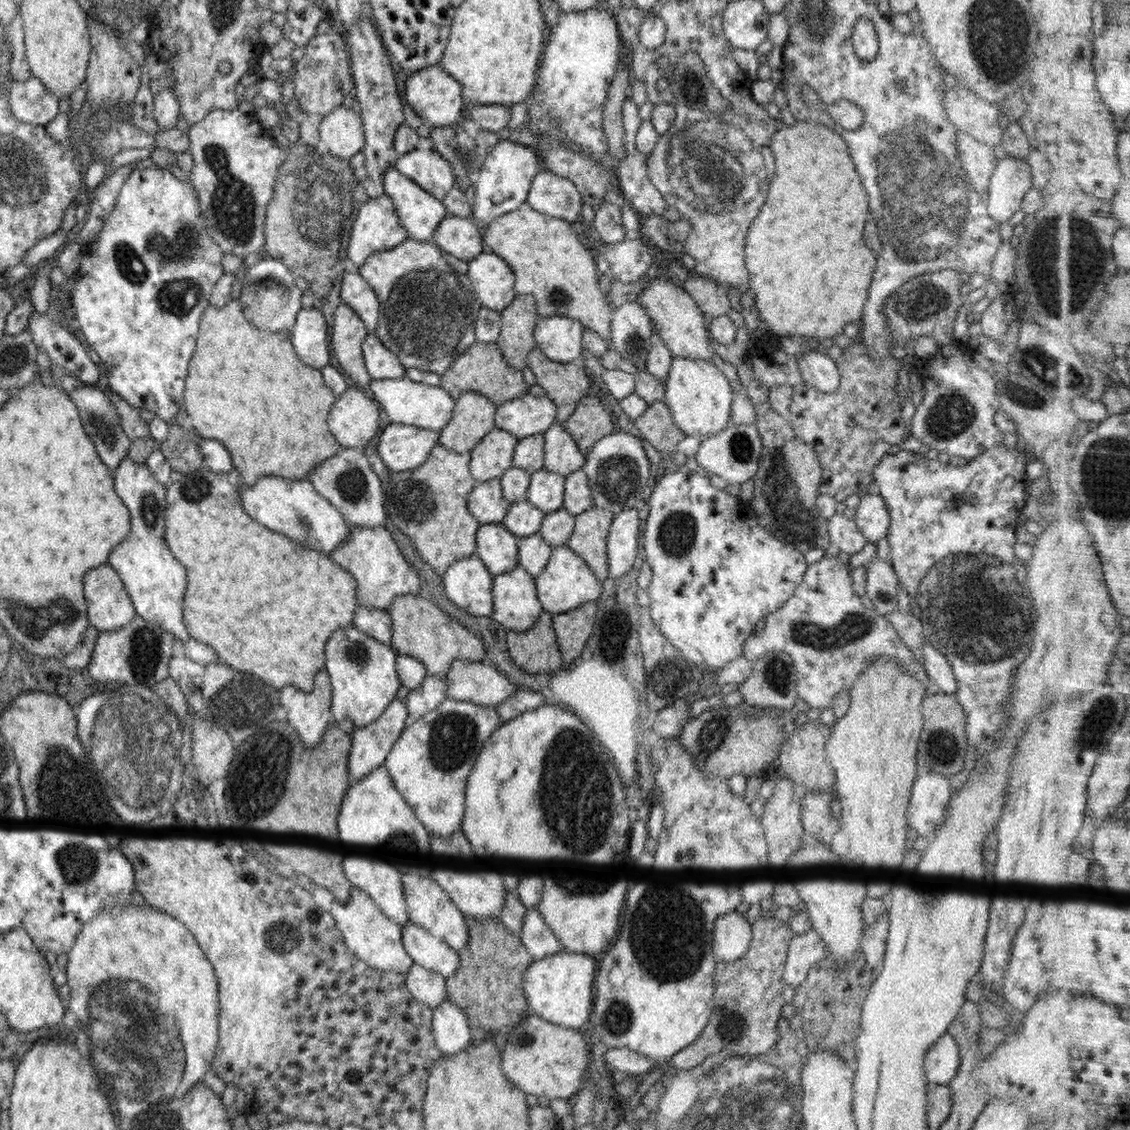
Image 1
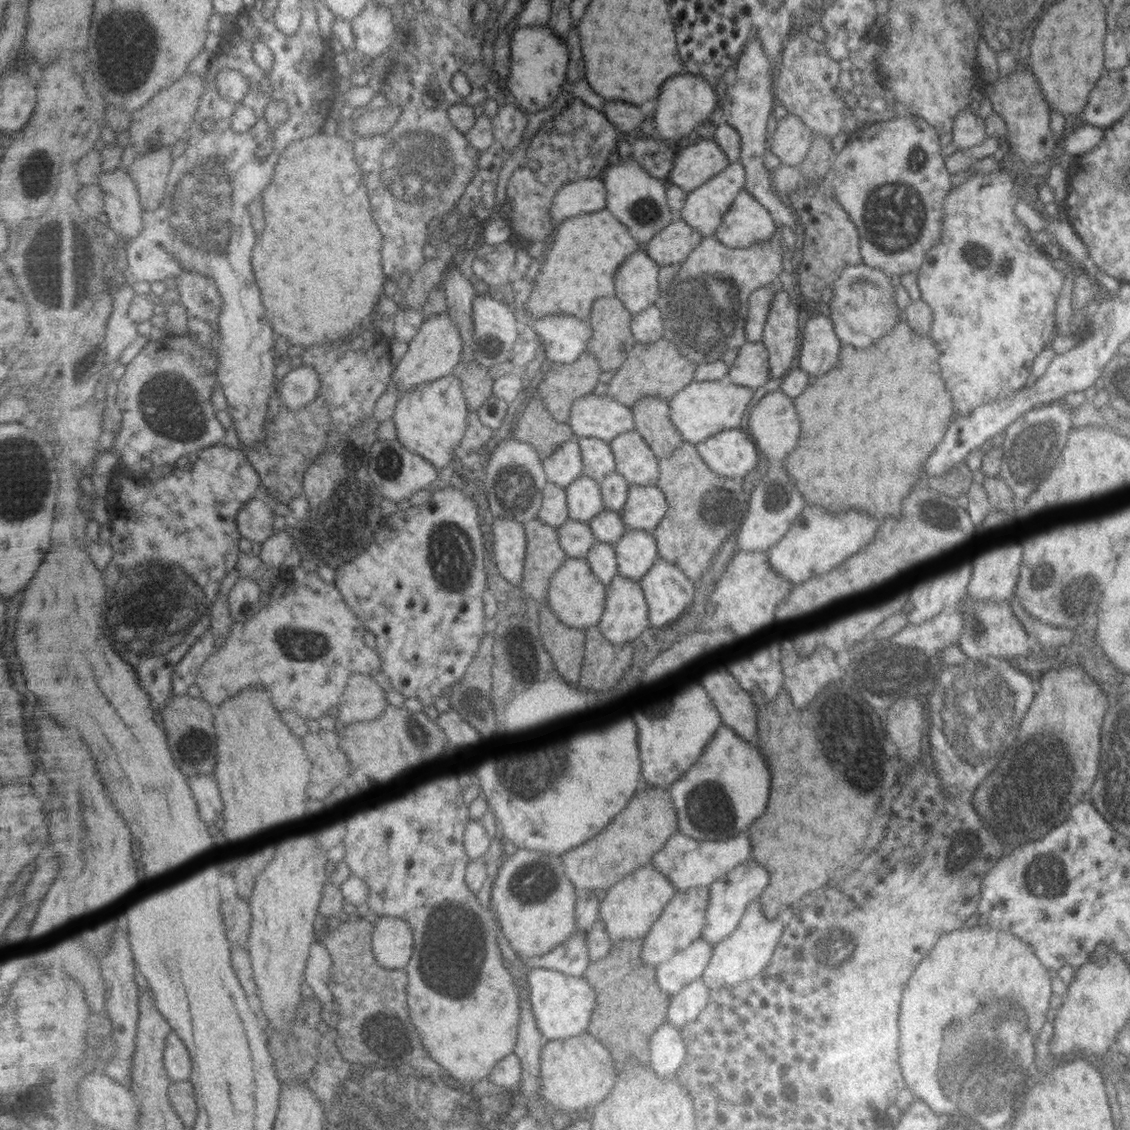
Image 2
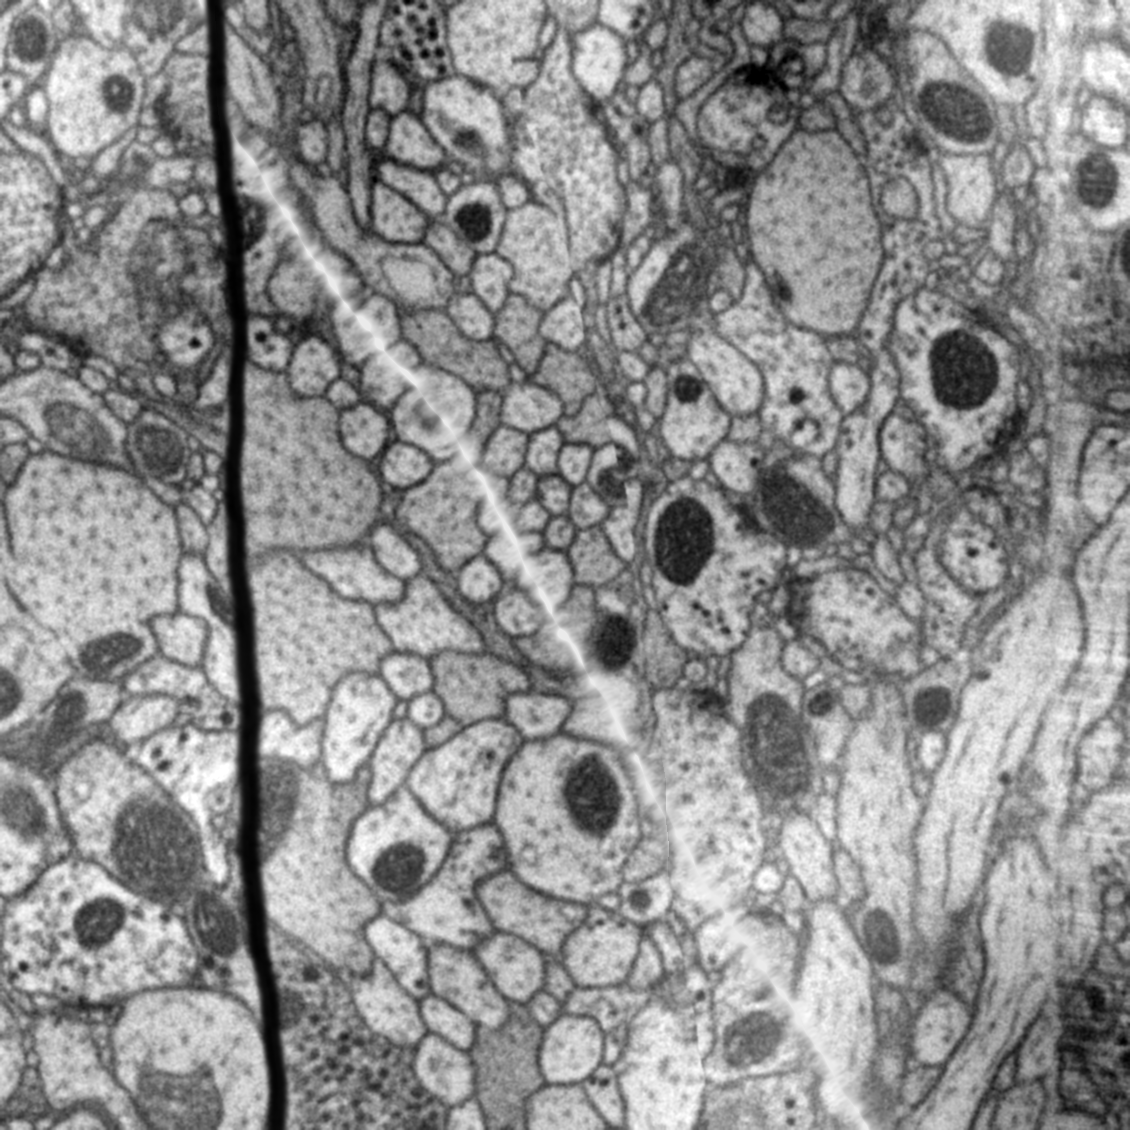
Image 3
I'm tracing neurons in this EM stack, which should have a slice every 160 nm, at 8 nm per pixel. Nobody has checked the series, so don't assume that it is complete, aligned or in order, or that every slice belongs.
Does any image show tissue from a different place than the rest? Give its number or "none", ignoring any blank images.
none

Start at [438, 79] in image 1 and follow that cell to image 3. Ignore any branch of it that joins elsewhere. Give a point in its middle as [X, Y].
[465, 118]

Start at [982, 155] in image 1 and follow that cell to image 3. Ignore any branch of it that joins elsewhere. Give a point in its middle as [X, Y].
[972, 188]

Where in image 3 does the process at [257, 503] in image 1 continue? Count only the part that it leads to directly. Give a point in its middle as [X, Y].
[353, 571]

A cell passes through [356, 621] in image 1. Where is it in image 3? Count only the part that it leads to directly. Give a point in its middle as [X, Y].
[408, 675]

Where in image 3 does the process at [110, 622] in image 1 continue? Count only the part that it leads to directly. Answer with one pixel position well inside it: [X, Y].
[181, 637]

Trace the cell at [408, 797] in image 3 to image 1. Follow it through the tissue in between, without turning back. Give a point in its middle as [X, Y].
[377, 831]

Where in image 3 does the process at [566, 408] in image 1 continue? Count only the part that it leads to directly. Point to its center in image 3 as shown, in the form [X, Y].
[573, 379]

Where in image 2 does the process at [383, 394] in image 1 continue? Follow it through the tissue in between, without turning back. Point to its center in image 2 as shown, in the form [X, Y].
[699, 410]

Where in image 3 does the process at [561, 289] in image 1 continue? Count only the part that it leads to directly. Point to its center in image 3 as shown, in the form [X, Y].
[535, 241]

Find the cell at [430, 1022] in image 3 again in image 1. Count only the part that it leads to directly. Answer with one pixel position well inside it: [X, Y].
[425, 950]

